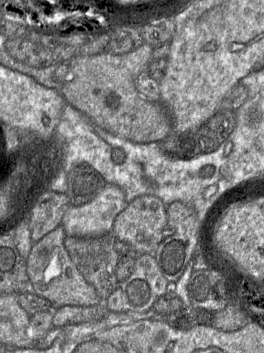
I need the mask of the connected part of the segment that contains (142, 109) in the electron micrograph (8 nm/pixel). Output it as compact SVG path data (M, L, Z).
M143 43L137 49L117 55L103 52L96 55L77 54L70 63L70 79L63 83L61 94L68 104L83 112L92 123L119 137L134 143L161 142L172 132L172 122L166 109L160 103L153 103L142 97L136 89L136 78L152 61L154 47Z

